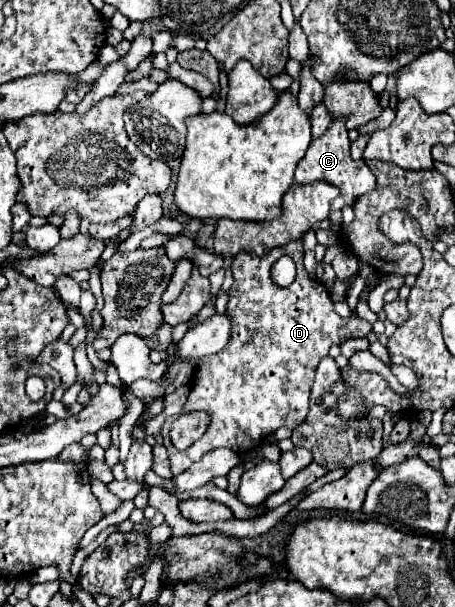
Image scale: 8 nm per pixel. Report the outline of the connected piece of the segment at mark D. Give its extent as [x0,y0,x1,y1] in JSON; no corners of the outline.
[161,240,371,476]

